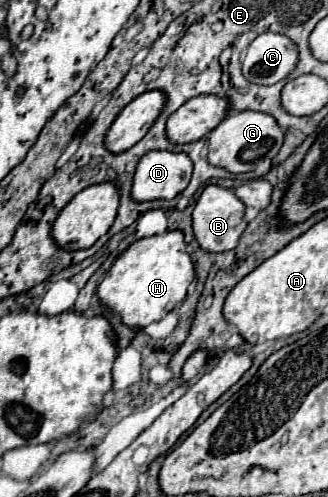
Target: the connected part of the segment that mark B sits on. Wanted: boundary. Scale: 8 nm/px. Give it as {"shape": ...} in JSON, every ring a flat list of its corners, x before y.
{"shape":[[206,186,206,190,202,192,200,200,194,206,192,212,192,220,194,220,194,234,198,244,208,250,208,252,226,252,226,250,234,250,240,242,240,236,244,234,248,222,244,220,244,212,246,206,240,202,240,198,236,198,236,194,228,188,222,186]]}

